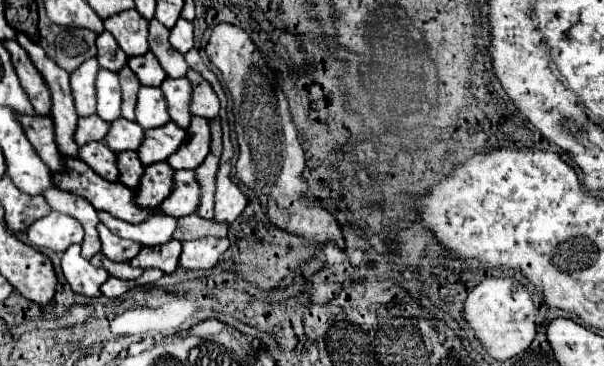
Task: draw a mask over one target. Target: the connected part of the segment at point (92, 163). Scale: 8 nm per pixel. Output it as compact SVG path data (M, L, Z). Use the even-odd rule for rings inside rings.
M95 141L89 145L79 147L79 157L101 177L107 181L117 181L119 179L119 169L117 169L117 155L107 149L103 141Z

